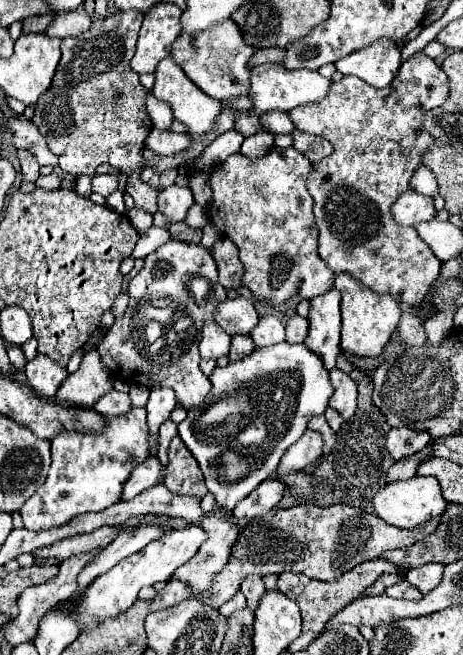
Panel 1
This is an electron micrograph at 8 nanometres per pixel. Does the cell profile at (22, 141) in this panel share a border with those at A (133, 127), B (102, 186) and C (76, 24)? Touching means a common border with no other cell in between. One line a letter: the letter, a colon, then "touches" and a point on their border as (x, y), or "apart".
A: touches (46, 141)
B: apart
C: apart

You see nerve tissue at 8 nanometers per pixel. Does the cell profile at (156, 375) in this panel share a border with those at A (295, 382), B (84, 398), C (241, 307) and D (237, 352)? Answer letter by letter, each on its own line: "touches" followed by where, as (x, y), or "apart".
A: touches (205, 396)
B: touches (103, 364)
C: touches (217, 306)
D: apart

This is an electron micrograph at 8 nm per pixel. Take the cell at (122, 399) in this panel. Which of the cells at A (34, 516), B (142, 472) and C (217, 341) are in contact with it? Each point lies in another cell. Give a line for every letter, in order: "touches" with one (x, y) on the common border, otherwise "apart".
A: touches (119, 414)
B: apart
C: apart

